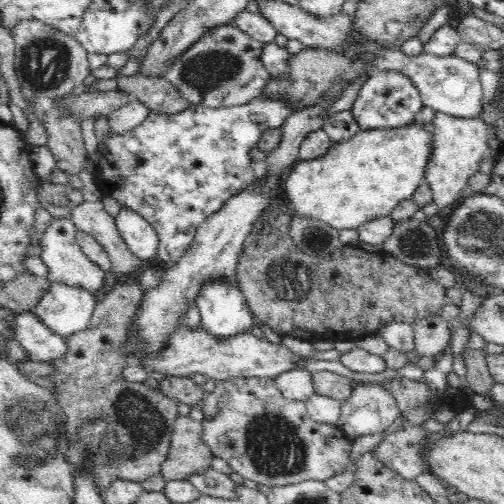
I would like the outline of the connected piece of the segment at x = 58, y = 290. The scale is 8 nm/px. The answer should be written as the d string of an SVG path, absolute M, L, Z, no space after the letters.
M50 282L48 292L40 296L40 302L32 310L38 318L56 334L70 336L86 330L92 320L96 298L80 286L70 286L66 282Z

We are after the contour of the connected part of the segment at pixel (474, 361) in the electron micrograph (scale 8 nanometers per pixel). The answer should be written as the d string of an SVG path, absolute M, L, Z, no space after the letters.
M470 350L464 354L464 362L468 368L468 380L466 380L468 386L476 392L476 396L484 396L488 398L488 402L494 402L492 390L496 388L498 382L490 374L486 354L482 354L480 350Z

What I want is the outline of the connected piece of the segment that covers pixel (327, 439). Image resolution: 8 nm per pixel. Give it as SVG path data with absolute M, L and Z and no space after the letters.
M234 378L228 382L216 382L216 390L204 398L204 420L202 420L202 444L208 446L214 458L224 460L232 472L244 480L254 480L264 486L286 486L300 484L306 480L330 480L332 476L346 470L352 460L350 452L354 440L348 438L340 428L310 420L306 402L292 402L276 388L272 378Z

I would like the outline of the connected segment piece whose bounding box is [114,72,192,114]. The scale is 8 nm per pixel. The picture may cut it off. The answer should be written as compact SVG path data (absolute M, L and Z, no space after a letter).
M118 72L114 80L118 84L118 90L132 94L136 102L144 102L150 112L180 114L192 106L192 102L182 98L182 92L176 86L158 76L122 76Z

